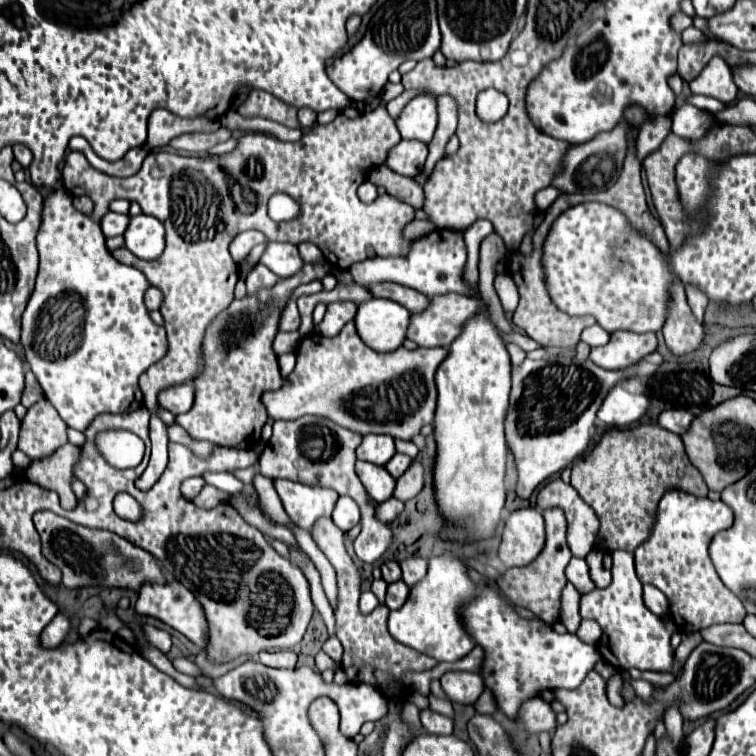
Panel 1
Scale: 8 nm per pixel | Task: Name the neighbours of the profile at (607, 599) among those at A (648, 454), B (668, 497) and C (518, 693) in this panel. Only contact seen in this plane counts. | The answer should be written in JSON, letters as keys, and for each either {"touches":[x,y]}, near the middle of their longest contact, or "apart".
{"A":{"touches":[622,549]},"B":{"touches":[635,569]},"C":{"touches":[599,651]}}

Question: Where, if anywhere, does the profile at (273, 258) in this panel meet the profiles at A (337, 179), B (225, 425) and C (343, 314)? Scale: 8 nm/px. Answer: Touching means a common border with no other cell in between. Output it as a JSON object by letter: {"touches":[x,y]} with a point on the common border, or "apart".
{"A":{"touches":[283,242]},"B":{"touches":[295,274]},"C":"apart"}

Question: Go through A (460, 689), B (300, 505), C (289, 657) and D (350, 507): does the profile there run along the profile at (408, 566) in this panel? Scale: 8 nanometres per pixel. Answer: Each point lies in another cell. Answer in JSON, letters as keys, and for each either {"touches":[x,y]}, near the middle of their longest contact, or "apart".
{"A":"apart","B":"apart","C":"apart","D":"apart"}

